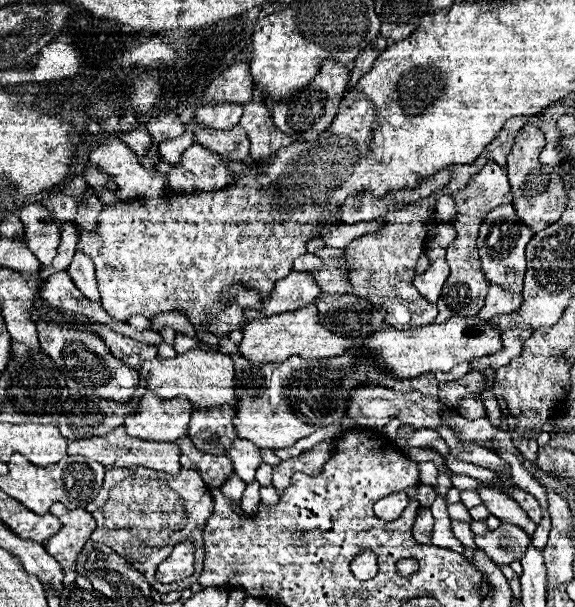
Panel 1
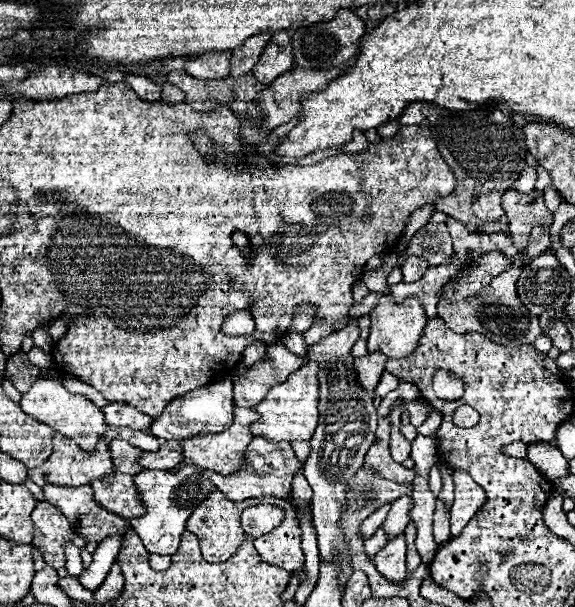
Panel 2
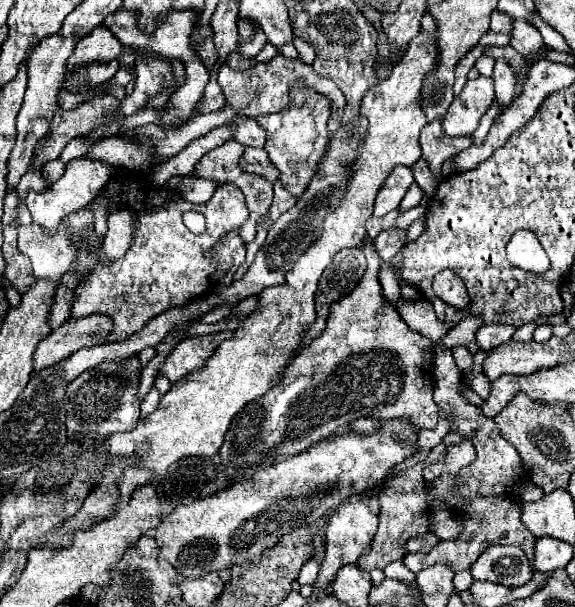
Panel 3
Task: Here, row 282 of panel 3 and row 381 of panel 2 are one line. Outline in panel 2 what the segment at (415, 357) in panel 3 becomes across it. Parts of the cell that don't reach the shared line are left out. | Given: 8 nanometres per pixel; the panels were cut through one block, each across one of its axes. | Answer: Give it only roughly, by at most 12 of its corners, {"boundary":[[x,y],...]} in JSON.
{"boundary":[[372,352],[354,358],[356,376],[366,392],[374,392],[388,356]]}

